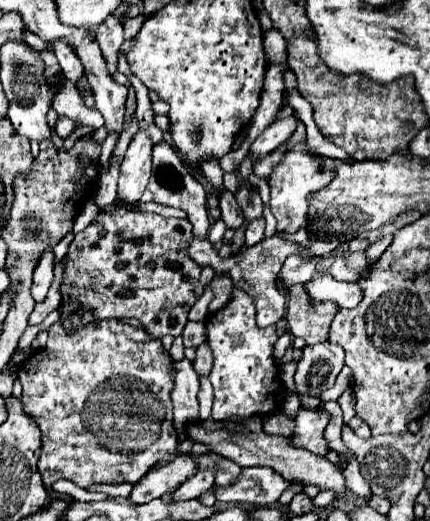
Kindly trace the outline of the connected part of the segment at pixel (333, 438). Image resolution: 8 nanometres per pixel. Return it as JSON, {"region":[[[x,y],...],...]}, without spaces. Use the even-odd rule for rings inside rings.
{"region":[[[328,401],[321,404],[330,416],[329,424],[324,431],[324,438],[326,439],[329,447],[336,450],[338,453],[343,454],[348,461],[350,461],[354,454],[349,450],[342,441],[341,430],[344,425],[343,412],[336,401]]]}

